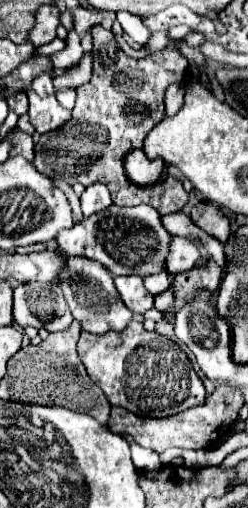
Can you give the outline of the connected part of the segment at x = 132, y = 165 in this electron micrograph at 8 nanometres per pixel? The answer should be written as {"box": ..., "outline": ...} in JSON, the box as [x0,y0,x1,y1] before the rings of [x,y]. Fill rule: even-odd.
{"box":[124,149,164,185],"outline":[[[134,149],[126,157],[124,169],[126,169],[126,175],[130,177],[130,181],[134,181],[138,185],[152,185],[162,177],[164,161],[160,157],[158,159],[148,159],[142,149]]]}

